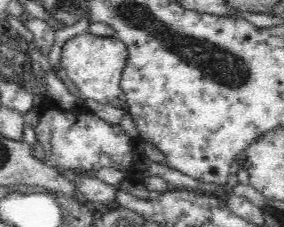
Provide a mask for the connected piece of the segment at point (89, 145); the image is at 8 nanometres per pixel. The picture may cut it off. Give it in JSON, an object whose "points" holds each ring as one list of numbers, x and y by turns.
{"points":[[60,107,42,113,40,122,35,126,35,136,45,150,45,162,60,171,73,170,98,170,102,167,114,167,127,176,134,163,135,151,132,140,120,125,112,126,99,117,94,119,94,135,92,139,86,137,86,121,80,121,78,113,73,110,62,110]]}

